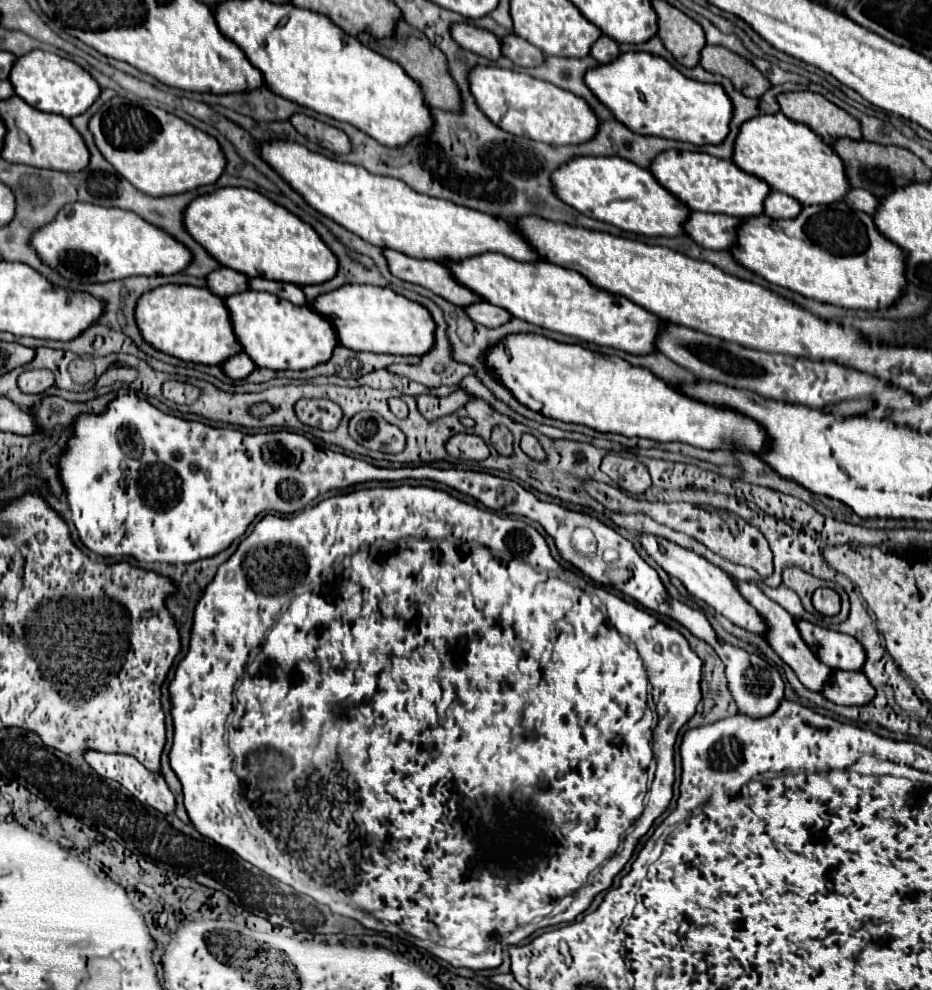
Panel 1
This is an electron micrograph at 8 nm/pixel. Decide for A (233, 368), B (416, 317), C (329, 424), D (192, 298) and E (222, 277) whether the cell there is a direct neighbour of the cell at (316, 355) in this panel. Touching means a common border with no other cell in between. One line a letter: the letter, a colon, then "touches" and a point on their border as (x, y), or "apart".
A: touches (250, 358)
B: touches (325, 319)
C: apart
D: touches (231, 325)
E: touches (235, 293)

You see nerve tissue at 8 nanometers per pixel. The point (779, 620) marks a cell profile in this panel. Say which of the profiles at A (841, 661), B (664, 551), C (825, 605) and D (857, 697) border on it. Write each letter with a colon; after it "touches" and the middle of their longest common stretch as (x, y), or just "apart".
A: touches (812, 649)
B: touches (752, 606)
C: apart
D: touches (827, 680)

